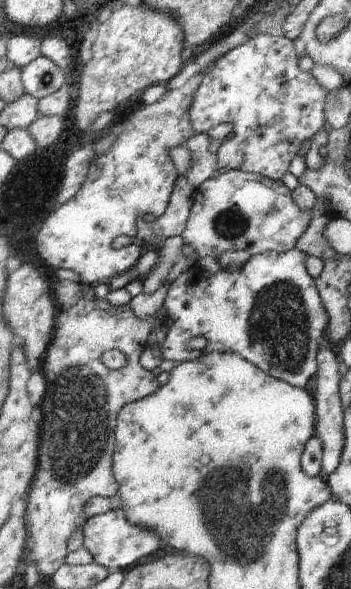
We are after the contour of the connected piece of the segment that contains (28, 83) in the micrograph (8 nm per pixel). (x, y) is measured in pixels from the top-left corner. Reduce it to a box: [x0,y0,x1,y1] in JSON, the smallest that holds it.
[21,57,67,100]

